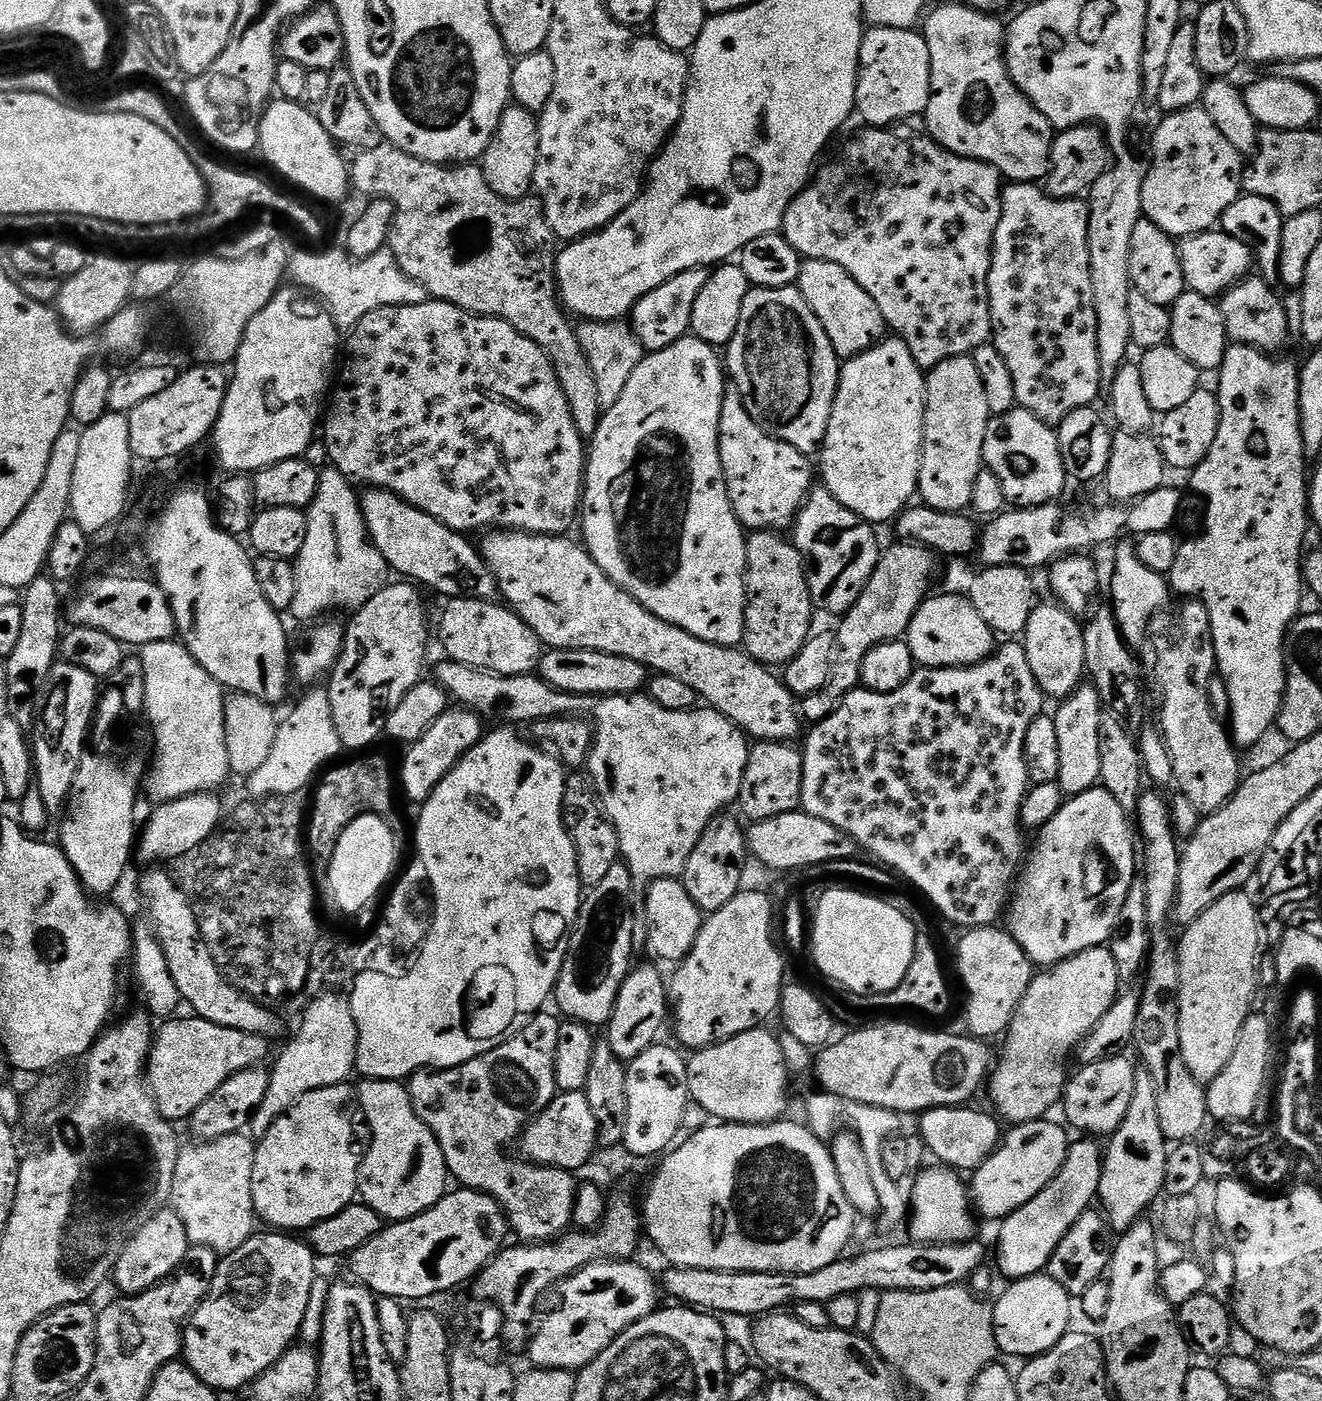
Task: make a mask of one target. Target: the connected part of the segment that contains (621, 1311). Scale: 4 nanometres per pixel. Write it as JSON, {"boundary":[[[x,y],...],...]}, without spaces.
{"boundary":[[[602,1260],[588,1264],[559,1285],[564,1301],[537,1326],[526,1344],[535,1367],[575,1373],[598,1358],[634,1322],[657,1311],[657,1277],[655,1280],[642,1265],[632,1263],[636,1262]]]}

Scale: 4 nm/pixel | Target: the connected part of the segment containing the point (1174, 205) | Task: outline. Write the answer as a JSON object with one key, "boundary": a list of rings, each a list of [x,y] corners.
{"boundary":[[[1202,106],[1187,108],[1181,112],[1170,112],[1167,113],[1163,119],[1164,121],[1157,126],[1156,133],[1152,136],[1152,165],[1149,163],[1144,173],[1144,185],[1142,186],[1143,219],[1154,222],[1165,234],[1173,238],[1196,236],[1200,232],[1213,231],[1226,214],[1228,207],[1231,206],[1240,195],[1242,195],[1244,170],[1246,167],[1245,157],[1241,156],[1238,150],[1234,150],[1234,146],[1230,146],[1230,142],[1226,142],[1226,137],[1222,135],[1222,130],[1218,130],[1218,126],[1214,126],[1214,118],[1210,118],[1210,114]]]}

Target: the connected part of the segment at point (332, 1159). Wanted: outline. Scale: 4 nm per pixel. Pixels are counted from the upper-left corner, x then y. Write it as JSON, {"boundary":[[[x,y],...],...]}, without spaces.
{"boundary":[[[335,1084],[329,1088],[322,1090],[314,1090],[310,1094],[300,1097],[295,1104],[291,1105],[283,1114],[275,1117],[267,1125],[268,1133],[264,1137],[259,1138],[258,1143],[255,1145],[255,1156],[253,1158],[253,1178],[252,1178],[252,1207],[255,1215],[265,1220],[268,1224],[273,1224],[273,1229],[276,1230],[296,1230],[292,1228],[301,1228],[307,1230],[318,1222],[322,1222],[326,1218],[334,1218],[334,1214],[338,1214],[343,1208],[353,1203],[357,1199],[358,1189],[356,1186],[356,1178],[358,1175],[358,1156],[352,1153],[352,1136],[348,1132],[344,1132],[344,1123],[347,1122],[348,1116],[344,1113],[344,1103],[347,1102],[348,1096],[350,1100],[350,1092],[347,1092],[347,1087],[344,1084]]]}

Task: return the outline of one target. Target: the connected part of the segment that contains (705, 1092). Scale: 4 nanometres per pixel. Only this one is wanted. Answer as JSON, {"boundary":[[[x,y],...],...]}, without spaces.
{"boundary":[[[767,1027],[751,1028],[721,1044],[711,1044],[691,1053],[688,1060],[688,1091],[691,1099],[716,1122],[730,1124],[770,1124],[785,1115],[788,1108],[790,1073],[782,1058],[779,1039],[767,1032]]]}

